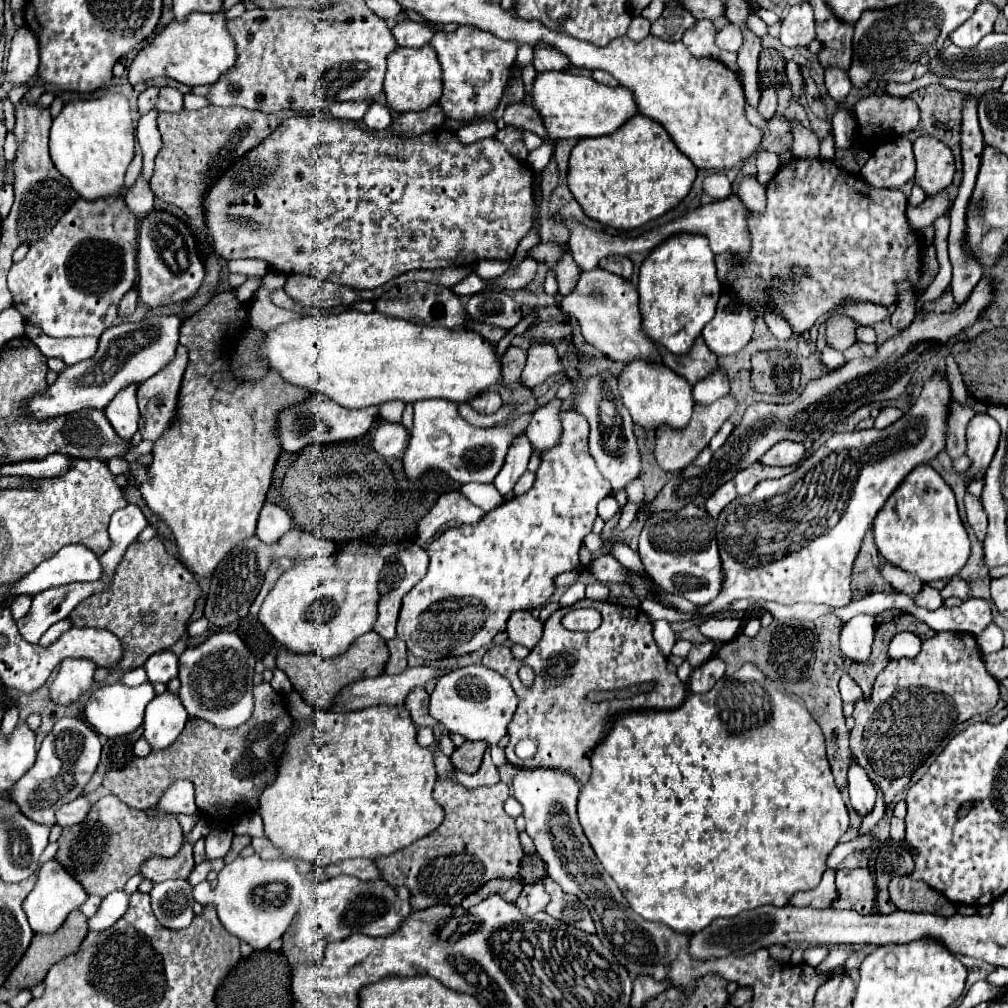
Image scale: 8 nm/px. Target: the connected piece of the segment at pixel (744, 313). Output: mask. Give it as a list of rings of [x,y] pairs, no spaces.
[[[726,288],[720,294],[716,316],[702,330],[702,338],[714,354],[736,354],[750,342],[752,330],[754,314],[750,306],[738,302]]]

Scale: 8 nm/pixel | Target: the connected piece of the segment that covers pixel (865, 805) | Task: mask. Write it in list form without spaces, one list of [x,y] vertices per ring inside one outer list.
[[[858,764],[850,766],[850,772],[848,772],[848,790],[850,790],[850,804],[852,804],[852,808],[860,816],[870,814],[872,808],[874,808],[876,790],[874,790],[874,784],[870,782],[868,774]]]

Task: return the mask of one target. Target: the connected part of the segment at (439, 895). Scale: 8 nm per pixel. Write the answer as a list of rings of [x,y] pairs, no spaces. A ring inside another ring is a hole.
[[[438,778],[434,784],[434,800],[444,808],[444,822],[432,834],[408,848],[376,858],[374,864],[378,866],[380,876],[390,886],[406,886],[414,910],[436,904],[460,906],[466,896],[476,892],[488,880],[514,878],[524,852],[514,818],[502,808],[506,798],[508,786],[504,782],[470,790],[454,780]]]

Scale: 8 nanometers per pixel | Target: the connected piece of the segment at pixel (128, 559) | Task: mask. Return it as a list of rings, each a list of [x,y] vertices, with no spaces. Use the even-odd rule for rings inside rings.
[[[150,538],[148,542],[136,540],[124,552],[110,586],[82,600],[70,612],[70,622],[74,628],[106,628],[118,636],[124,654],[122,660],[108,670],[130,670],[142,666],[150,654],[168,650],[180,640],[180,636],[186,632],[186,624],[198,596],[200,588],[196,576],[178,558],[166,552],[160,538]],[[144,610],[154,610],[154,626],[144,626],[140,622]]]

